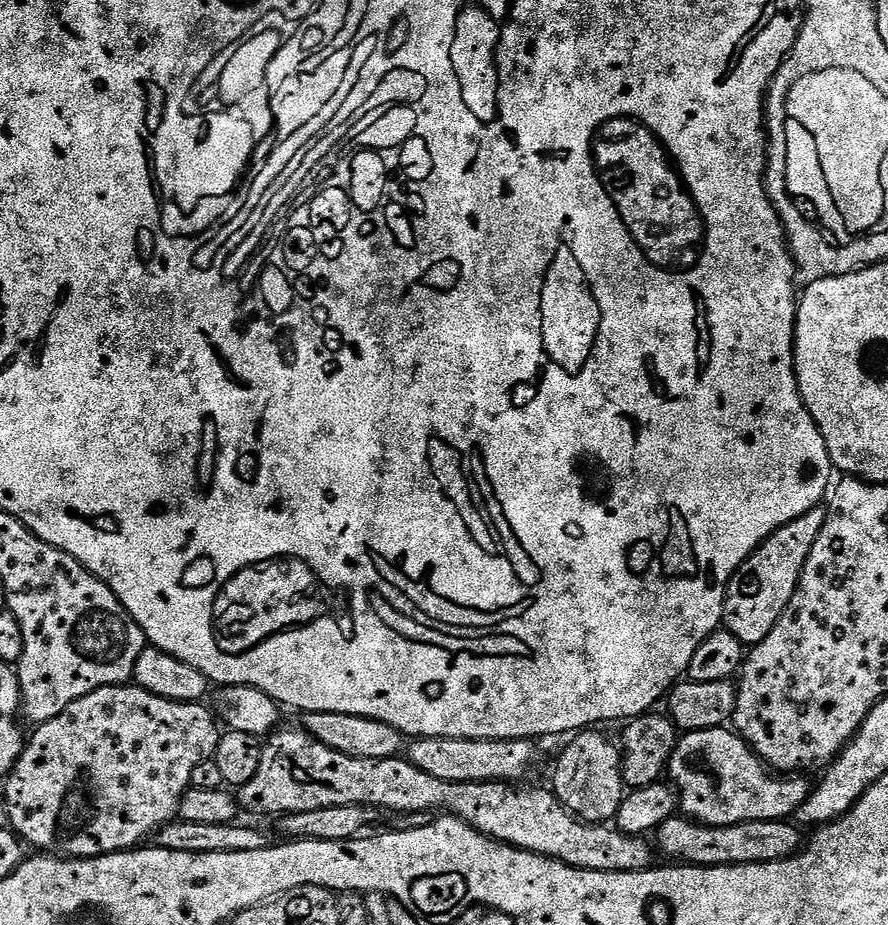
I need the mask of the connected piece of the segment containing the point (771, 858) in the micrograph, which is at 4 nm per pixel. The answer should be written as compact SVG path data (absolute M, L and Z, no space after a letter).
M677 814L656 829L654 844L659 855L661 852L662 855L672 859L669 861L683 862L688 866L713 868L719 864L761 864L774 862L783 856L790 856L800 851L802 836L800 840L799 830L801 829L793 824L788 820L759 820L730 826L712 826L700 824L697 820L690 820Z

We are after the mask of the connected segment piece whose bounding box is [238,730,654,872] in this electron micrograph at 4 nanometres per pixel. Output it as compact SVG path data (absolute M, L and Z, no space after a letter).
M298 730L298 732L280 732L277 731L275 734L269 735L267 737L266 743L262 747L262 762L258 762L258 774L254 774L254 778L250 778L250 782L246 782L240 789L238 789L238 804L241 809L244 808L248 812L253 812L256 816L272 816L271 818L279 818L284 815L285 812L305 812L306 810L322 810L323 808L337 808L338 806L350 806L351 804L364 804L368 808L373 810L379 810L379 808L389 808L392 812L432 812L435 813L437 810L443 810L445 813L448 813L455 817L455 819L460 820L469 828L473 828L475 832L480 832L483 836L489 836L492 840L498 840L501 844L509 844L512 848L520 848L523 852L536 852L539 856L548 856L551 860L561 860L564 864L569 864L571 868L581 868L582 870L590 870L591 872L642 872L646 868L653 867L654 860L652 860L652 852L654 856L654 848L647 839L641 838L639 836L628 836L625 832L617 830L615 827L609 826L607 823L603 824L588 824L586 821L581 820L579 816L572 815L568 811L566 806L562 806L562 802L556 797L556 793L552 791L551 787L544 786L544 788L520 788L524 786L517 786L512 782L493 782L487 780L486 782L442 782L442 778L430 778L430 774L426 774L422 770L418 770L418 766L414 766L410 763L407 758L393 758L393 759L384 759L384 760L363 760L362 758L348 757L344 753L339 753L338 750L331 749L330 746L323 745L322 742L315 739L308 731Z

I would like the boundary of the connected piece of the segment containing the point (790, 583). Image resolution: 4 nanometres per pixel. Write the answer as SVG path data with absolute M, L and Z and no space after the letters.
M819 507L811 508L806 514L802 514L802 518L794 518L794 522L767 536L732 575L728 593L724 596L722 624L746 646L762 642L762 638L766 638L766 634L774 630L778 618L782 618L790 598L794 598L800 584L806 558L810 558L810 550L814 550L814 542L818 542L818 534L822 534L825 515L825 509Z

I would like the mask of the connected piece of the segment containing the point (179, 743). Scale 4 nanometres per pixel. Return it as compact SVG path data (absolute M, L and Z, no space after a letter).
M113 686L99 688L82 698L78 698L58 718L50 718L50 722L39 725L31 737L27 737L24 751L21 752L18 762L12 767L12 771L6 777L8 785L2 788L2 795L8 803L8 822L13 832L20 837L25 845L39 850L44 854L55 854L61 858L73 860L89 860L92 856L108 856L111 852L126 852L137 846L143 845L144 840L155 834L164 824L177 819L180 810L180 800L190 787L190 773L198 762L213 759L216 755L216 747L222 735L218 727L218 720L211 711L203 708L204 704L184 703L182 701L167 700L164 697L148 693L146 689L137 686Z

